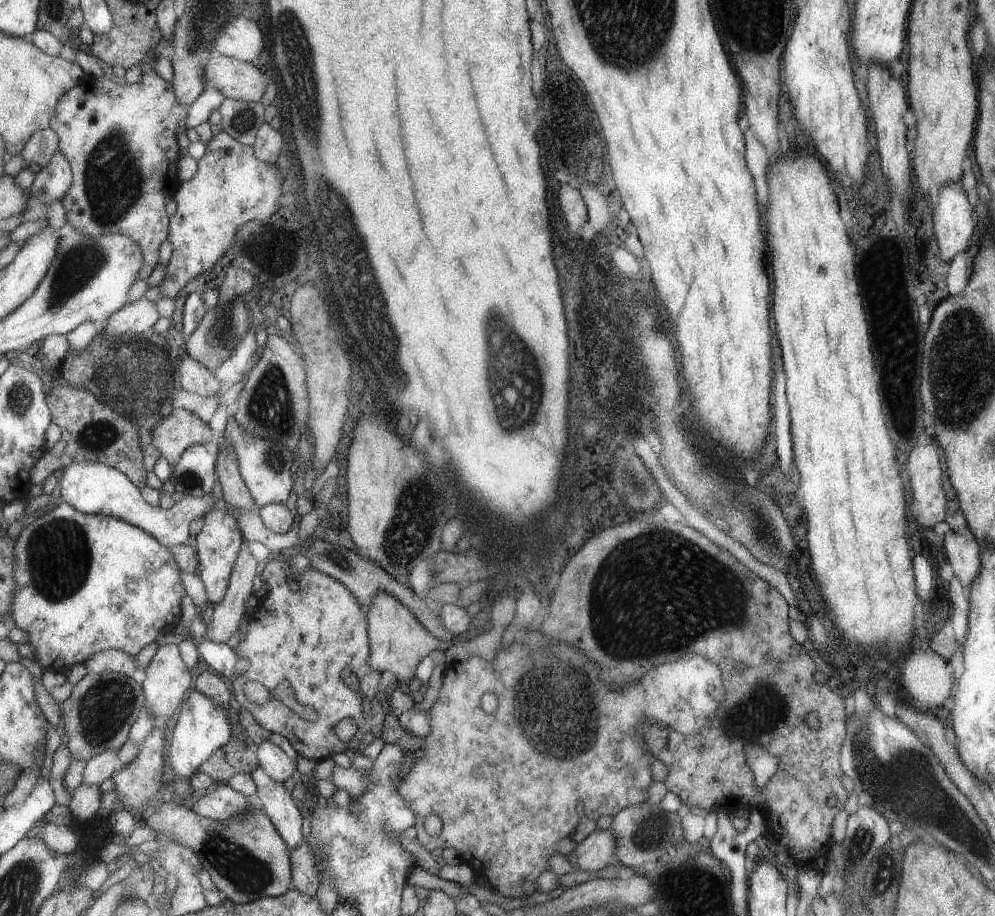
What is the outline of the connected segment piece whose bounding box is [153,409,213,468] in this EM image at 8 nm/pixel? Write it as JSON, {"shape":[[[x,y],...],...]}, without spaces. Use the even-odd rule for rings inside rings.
{"shape":[[[174,410],[156,426],[153,442],[162,452],[163,460],[174,468],[191,445],[211,445],[213,430],[193,412]]]}

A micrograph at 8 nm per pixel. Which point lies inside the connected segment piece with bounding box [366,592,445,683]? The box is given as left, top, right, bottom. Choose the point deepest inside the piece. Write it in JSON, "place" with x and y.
{"place":[398,641]}

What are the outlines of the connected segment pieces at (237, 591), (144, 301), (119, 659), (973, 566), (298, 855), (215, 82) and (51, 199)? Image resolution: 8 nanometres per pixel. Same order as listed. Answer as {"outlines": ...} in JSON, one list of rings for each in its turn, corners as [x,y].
{"outlines":[[[[245,541],[234,564],[225,600],[215,608],[211,624],[207,626],[208,640],[227,644],[233,634],[238,634],[241,618],[247,618],[245,608],[258,581],[258,568],[249,551],[249,542]]],[[[141,297],[113,314],[101,333],[112,337],[124,336],[125,333],[143,334],[155,326],[159,318],[157,301]]],[[[105,649],[98,652],[85,662],[85,666],[89,673],[97,674],[110,672],[133,677],[139,671],[136,657],[121,649]]],[[[956,509],[945,518],[949,530],[944,534],[943,550],[952,566],[955,578],[966,590],[979,568],[979,544],[969,532],[961,509]]],[[[303,838],[303,841],[299,841],[297,846],[290,848],[290,852],[291,888],[310,897],[315,896],[320,883],[320,876],[314,863],[312,848]]],[[[213,54],[205,67],[207,83],[217,87],[227,99],[257,102],[265,90],[261,72],[250,61]]],[[[57,150],[52,161],[37,174],[28,191],[43,205],[49,206],[65,198],[73,186],[73,181],[74,172],[71,163],[60,150]]]]}

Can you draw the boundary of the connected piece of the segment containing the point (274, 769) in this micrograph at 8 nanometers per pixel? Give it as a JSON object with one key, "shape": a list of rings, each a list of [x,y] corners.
{"shape":[[[270,741],[261,742],[256,746],[256,759],[258,766],[279,782],[283,782],[295,770],[295,762]]]}

